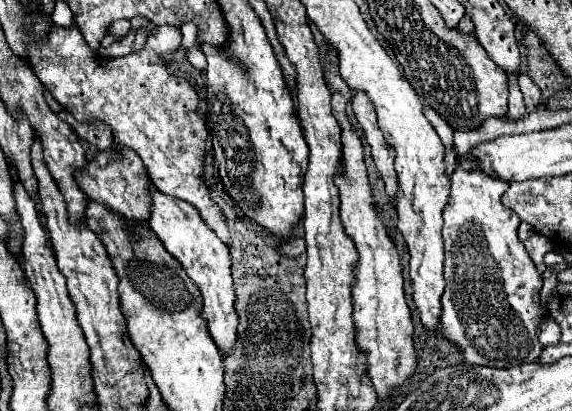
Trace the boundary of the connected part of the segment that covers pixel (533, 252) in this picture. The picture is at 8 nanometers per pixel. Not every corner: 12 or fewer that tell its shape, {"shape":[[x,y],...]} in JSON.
{"shape":[[540,233],[524,241],[526,251],[538,267],[542,257],[552,251],[552,241]]}

